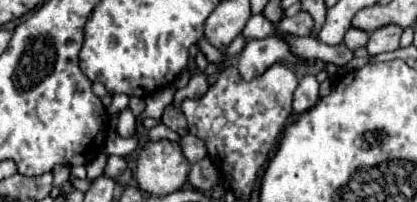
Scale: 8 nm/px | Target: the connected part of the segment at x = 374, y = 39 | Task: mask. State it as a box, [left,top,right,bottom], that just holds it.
[367,24,401,56]

